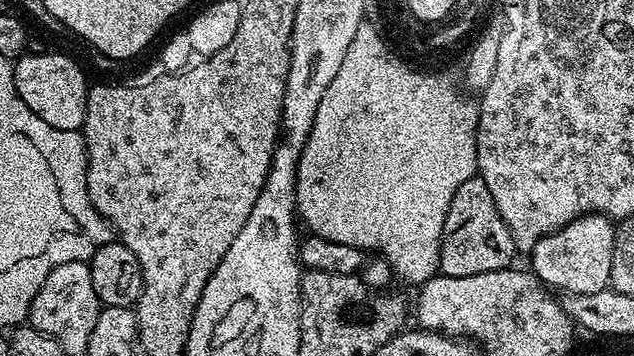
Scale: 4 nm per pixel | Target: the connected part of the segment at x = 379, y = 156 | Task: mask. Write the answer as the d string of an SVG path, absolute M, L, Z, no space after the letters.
M366 22L362 23L366 30L356 28L356 37L352 40L352 44L348 47L348 52L344 56L344 64L340 64L340 72L336 72L336 76L332 79L332 84L328 84L328 92L324 92L324 100L320 100L320 108L316 108L316 120L312 124L312 132L310 139L306 141L304 152L300 156L300 164L298 165L298 175L296 176L296 200L298 201L297 217L304 223L311 235L327 238L336 244L352 244L353 246L360 246L367 252L379 252L381 257L388 259L394 267L395 275L400 279L403 278L406 282L411 282L414 288L421 287L422 283L427 282L430 278L435 277L440 270L440 248L442 247L442 233L444 232L444 220L448 216L448 208L452 204L452 196L456 196L456 188L460 188L460 184L464 184L464 180L475 177L478 174L478 157L476 156L476 136L478 135L478 106L475 103L470 103L465 98L467 95L449 78L446 74L429 74L429 69L415 68L408 63L401 63L398 59L397 53L393 49L386 47L387 39L385 37L375 37L374 30L370 29L370 25Z

